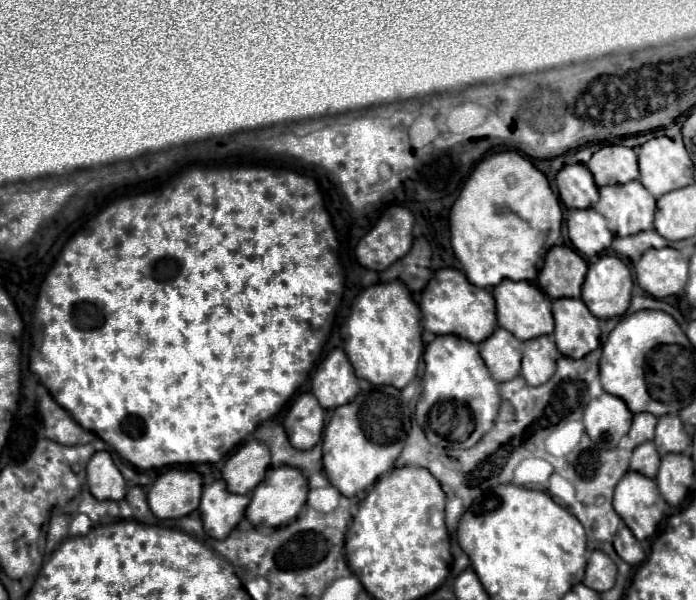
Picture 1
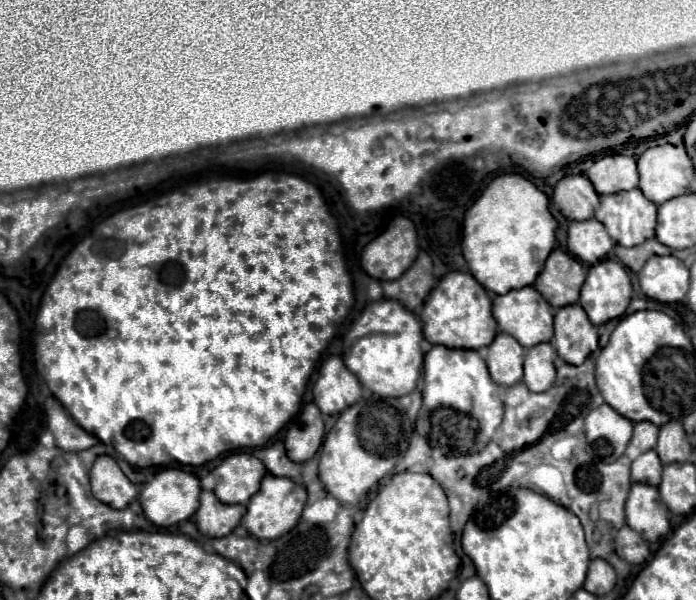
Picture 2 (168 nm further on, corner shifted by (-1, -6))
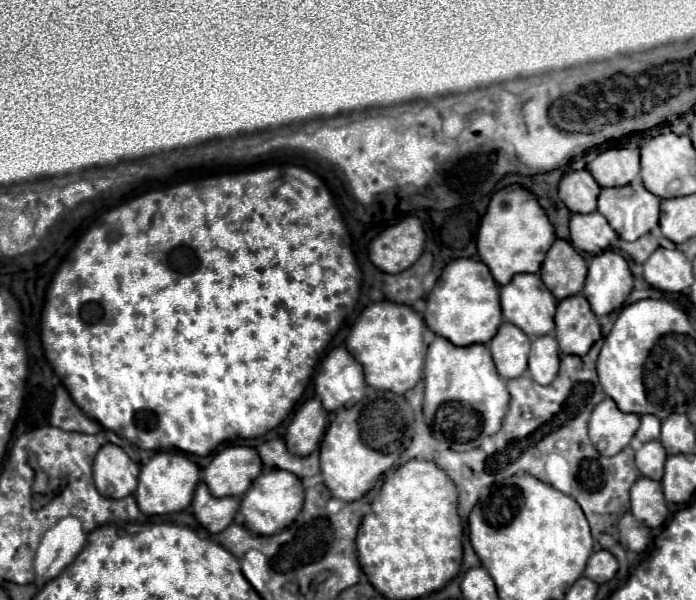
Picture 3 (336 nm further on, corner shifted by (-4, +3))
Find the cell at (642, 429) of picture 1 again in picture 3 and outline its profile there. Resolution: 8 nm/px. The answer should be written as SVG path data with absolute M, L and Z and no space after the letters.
M645 414L641 416L641 426L637 430L637 438L641 442L649 442L649 440L659 440L661 434L661 422L659 418L652 414Z

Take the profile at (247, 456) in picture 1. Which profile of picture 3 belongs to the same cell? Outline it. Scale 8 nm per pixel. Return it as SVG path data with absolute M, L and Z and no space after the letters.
M227 446L221 452L215 454L215 458L211 460L211 464L205 468L203 472L203 482L207 484L209 492L213 492L213 496L221 498L221 496L243 496L249 488L249 484L261 474L261 458L257 454L257 450L249 448L249 446Z

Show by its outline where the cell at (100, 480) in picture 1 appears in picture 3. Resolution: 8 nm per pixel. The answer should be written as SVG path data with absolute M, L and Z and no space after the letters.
M105 444L93 460L93 480L101 496L125 498L137 488L139 464L115 444Z

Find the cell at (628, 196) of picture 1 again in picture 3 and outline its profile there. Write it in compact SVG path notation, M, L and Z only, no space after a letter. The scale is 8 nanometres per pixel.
M641 180L625 188L603 188L599 194L599 212L623 240L637 240L649 234L659 222L659 202Z

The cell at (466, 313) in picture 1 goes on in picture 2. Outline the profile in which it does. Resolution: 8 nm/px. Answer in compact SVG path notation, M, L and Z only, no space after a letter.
M462 271L446 273L440 279L440 283L426 299L420 319L424 337L432 345L446 345L452 349L480 349L484 345L490 345L498 333L498 325L492 317L492 301L486 289L478 285L470 273Z

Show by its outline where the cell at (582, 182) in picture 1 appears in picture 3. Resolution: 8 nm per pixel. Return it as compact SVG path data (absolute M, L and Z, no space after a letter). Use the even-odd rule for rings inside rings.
M587 170L569 172L559 182L559 198L565 202L565 206L571 212L579 212L579 214L595 212L599 192L601 192L599 184L593 180L593 176ZM593 200L595 200L595 206L593 206Z

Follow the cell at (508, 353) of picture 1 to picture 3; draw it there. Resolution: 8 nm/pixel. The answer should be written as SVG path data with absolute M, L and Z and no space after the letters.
M505 322L495 334L495 338L489 342L489 350L497 372L505 380L517 378L525 372L529 356L529 338L515 324Z

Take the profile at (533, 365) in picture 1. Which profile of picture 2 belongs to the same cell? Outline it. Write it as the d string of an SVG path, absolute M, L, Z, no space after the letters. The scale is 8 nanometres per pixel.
M540 343L528 349L524 361L524 383L530 391L546 391L556 380L556 349L550 343Z

